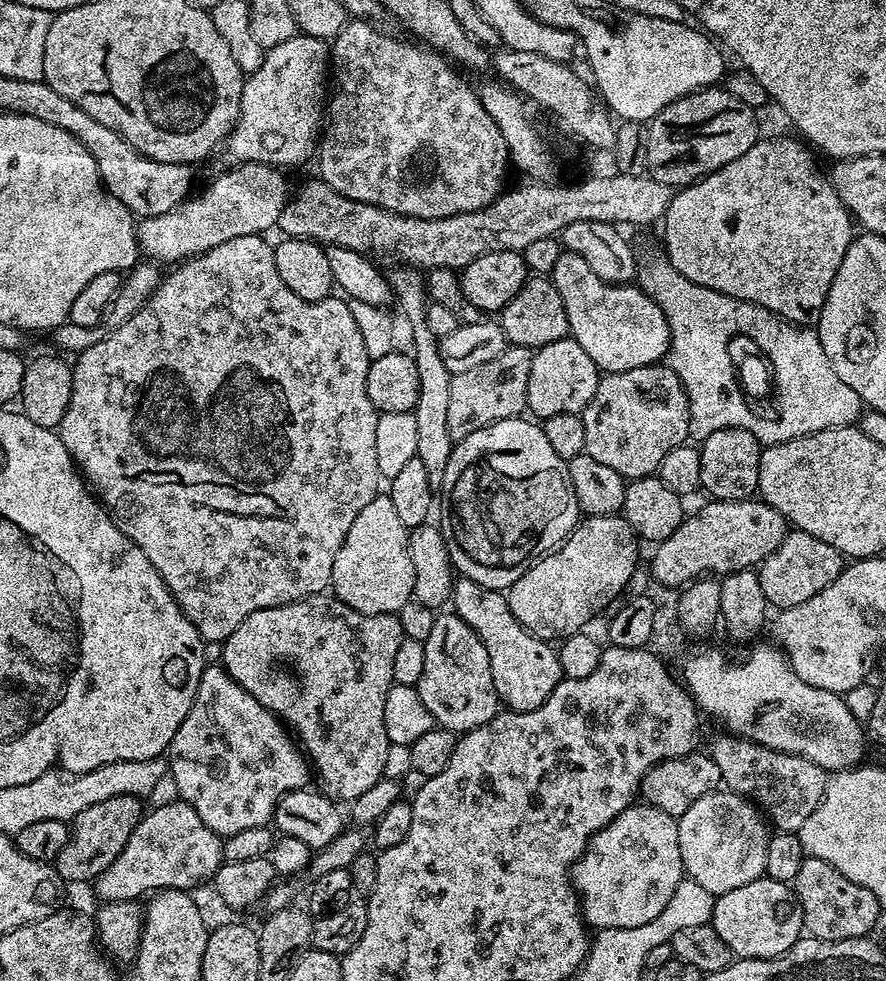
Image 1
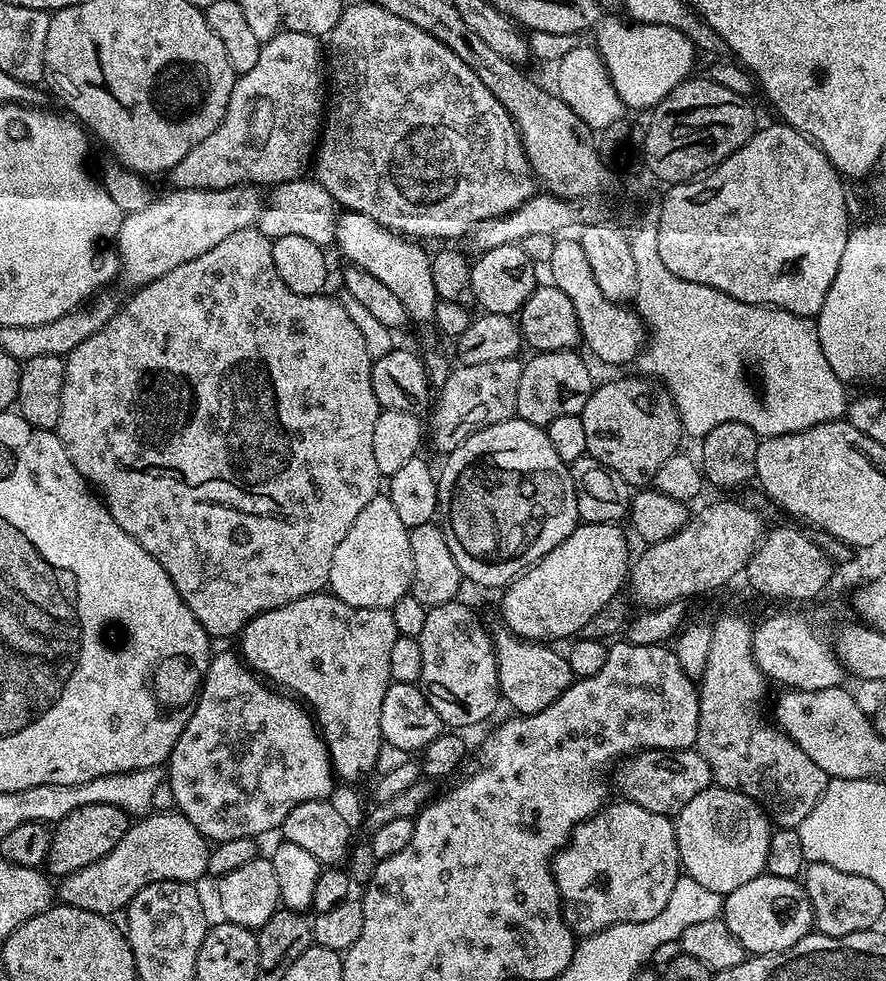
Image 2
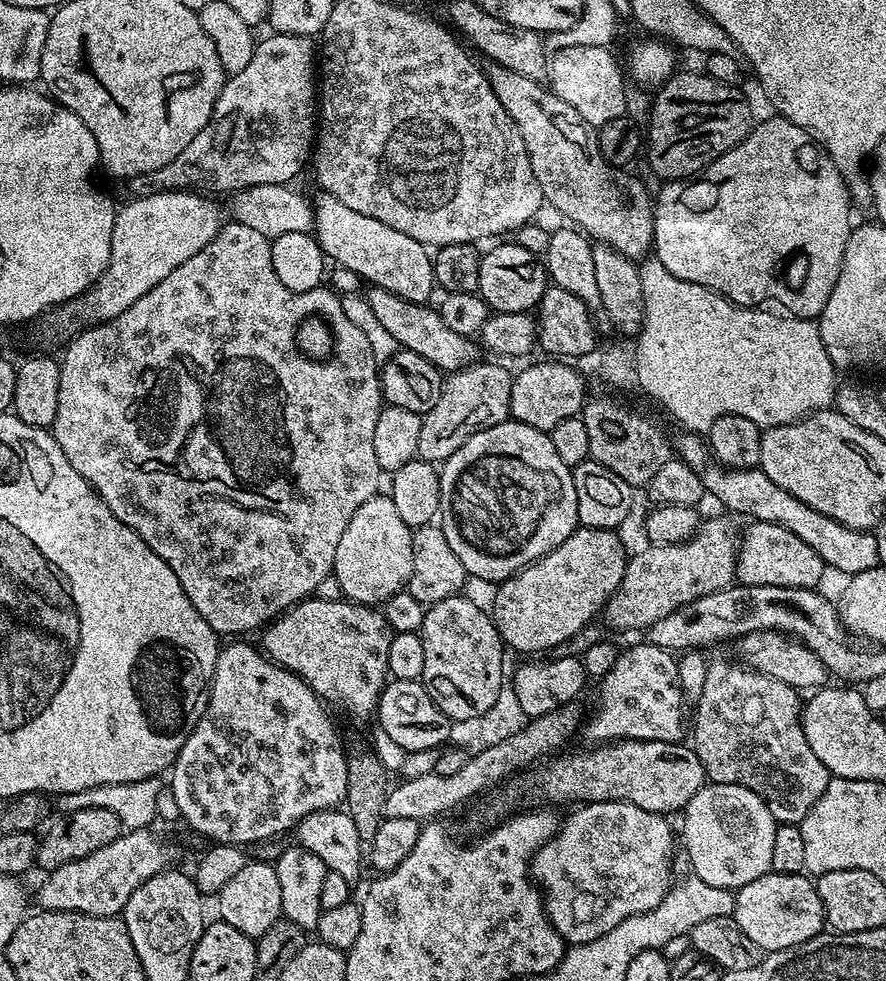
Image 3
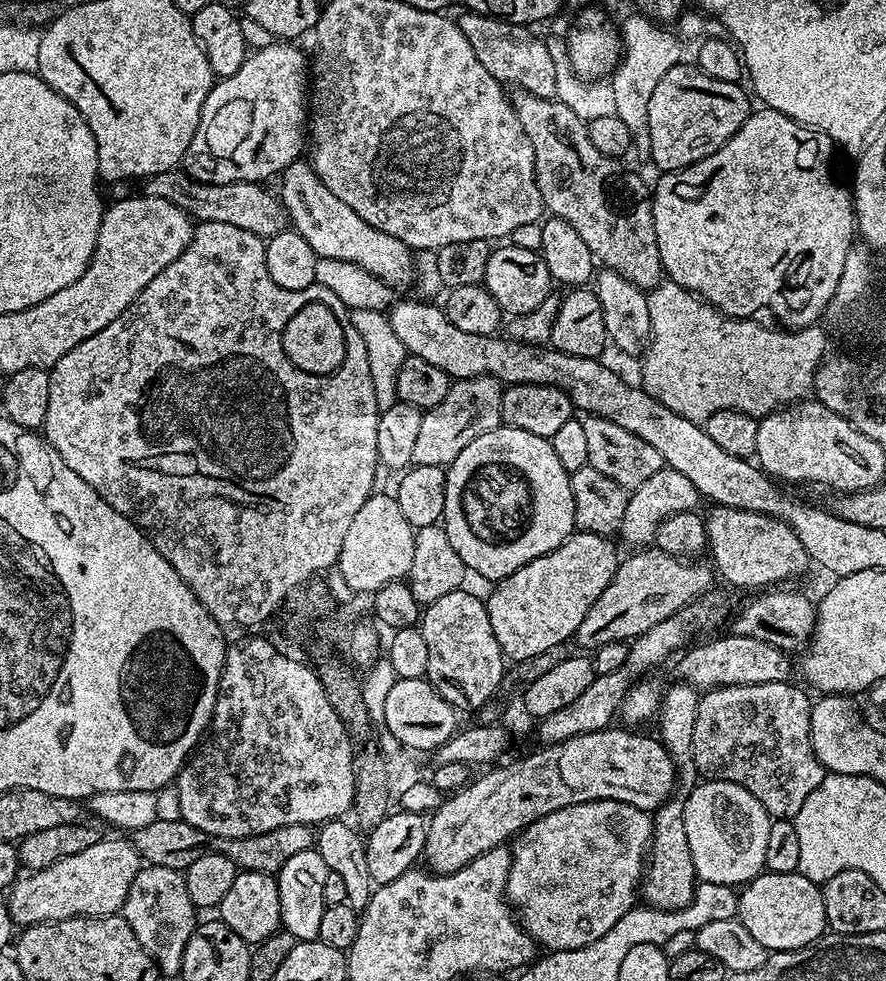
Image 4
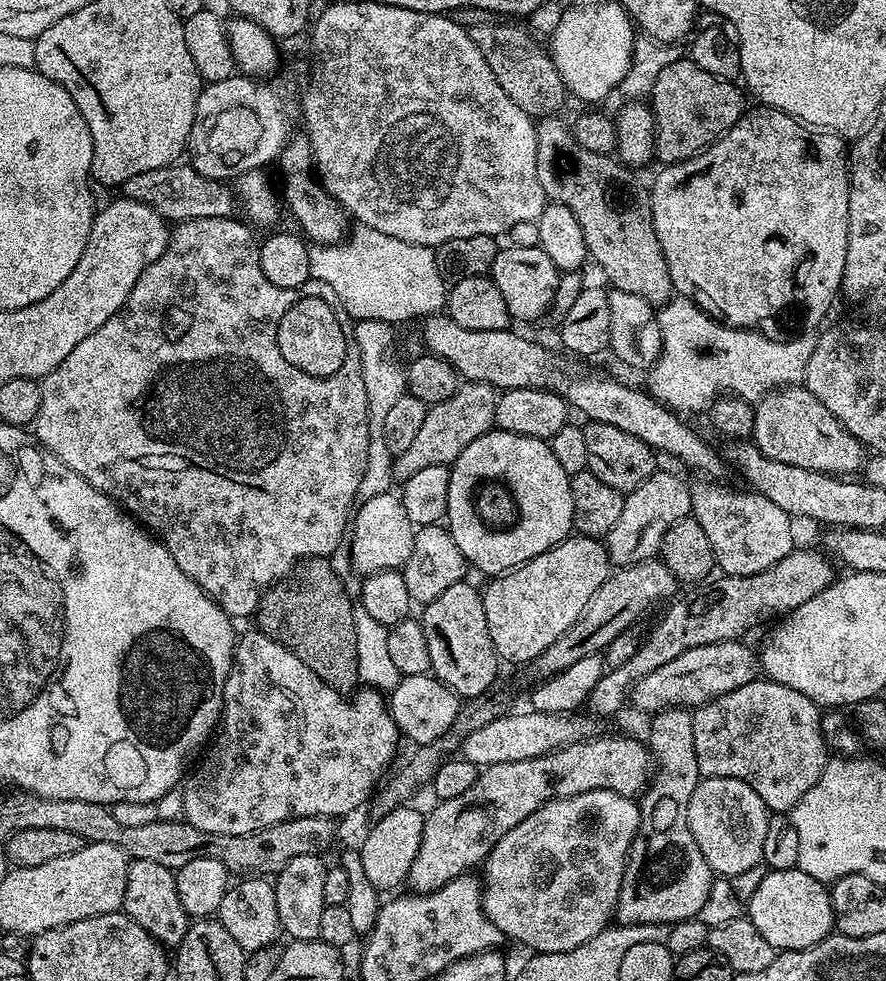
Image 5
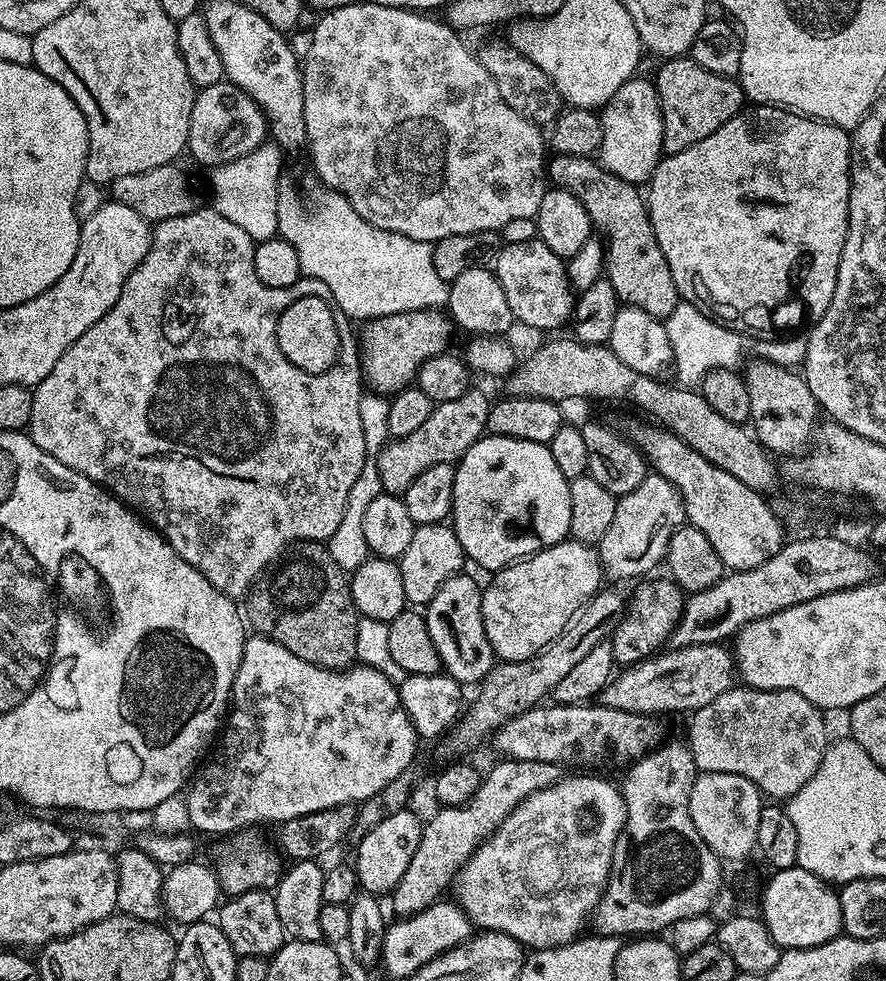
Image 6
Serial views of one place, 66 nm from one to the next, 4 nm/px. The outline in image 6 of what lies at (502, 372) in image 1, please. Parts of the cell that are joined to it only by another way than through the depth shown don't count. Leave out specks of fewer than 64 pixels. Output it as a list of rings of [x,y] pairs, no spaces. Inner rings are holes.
[[[477,390],[462,394],[462,398],[454,398],[454,402],[442,402],[433,407],[430,418],[414,434],[406,434],[401,440],[389,439],[378,455],[378,478],[382,478],[384,492],[388,494],[403,494],[410,482],[422,474],[422,470],[430,470],[430,466],[439,464],[455,465],[460,457],[474,446],[474,442],[485,435],[488,426],[488,410],[490,400],[487,400]]]

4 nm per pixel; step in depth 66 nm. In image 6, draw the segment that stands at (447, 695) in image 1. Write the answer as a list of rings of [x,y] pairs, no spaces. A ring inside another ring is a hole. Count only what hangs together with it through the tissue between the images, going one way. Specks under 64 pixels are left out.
[[[467,574],[446,578],[446,582],[442,582],[442,587],[438,589],[438,594],[434,594],[434,598],[423,609],[422,615],[426,622],[426,630],[430,630],[430,638],[434,641],[434,650],[438,650],[441,669],[447,675],[453,676],[462,686],[479,685],[494,666],[492,647],[486,638],[486,626],[482,626],[481,581],[478,582]]]

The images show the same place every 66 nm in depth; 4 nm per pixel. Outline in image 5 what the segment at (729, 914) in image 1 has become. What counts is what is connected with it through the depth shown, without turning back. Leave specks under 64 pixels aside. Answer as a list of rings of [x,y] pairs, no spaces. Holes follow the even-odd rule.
[[[798,866],[790,870],[768,870],[765,876],[756,884],[752,897],[746,900],[746,916],[754,926],[758,926],[758,934],[770,942],[778,950],[785,952],[801,952],[803,948],[822,942],[827,936],[833,935],[832,923],[832,893],[826,887],[825,881],[810,878]]]

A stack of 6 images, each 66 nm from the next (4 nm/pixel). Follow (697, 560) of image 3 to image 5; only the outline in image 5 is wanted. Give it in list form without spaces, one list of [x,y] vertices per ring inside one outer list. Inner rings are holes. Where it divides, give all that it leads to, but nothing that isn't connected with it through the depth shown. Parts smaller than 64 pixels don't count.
[[[659,558],[631,564],[625,568],[616,568],[602,582],[602,586],[594,590],[594,598],[590,598],[578,622],[574,622],[574,626],[570,626],[570,630],[566,630],[566,634],[562,634],[558,642],[550,642],[550,646],[546,646],[544,653],[534,661],[537,677],[553,676],[566,670],[566,666],[574,666],[574,662],[582,658],[603,653],[604,649],[610,646],[610,642],[618,638],[618,634],[639,625],[639,620],[659,600],[664,600],[667,596],[675,597],[676,588],[678,589],[676,575]]]

